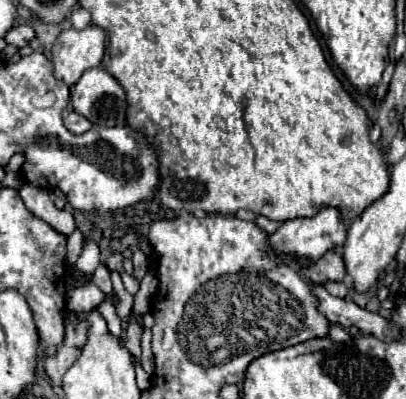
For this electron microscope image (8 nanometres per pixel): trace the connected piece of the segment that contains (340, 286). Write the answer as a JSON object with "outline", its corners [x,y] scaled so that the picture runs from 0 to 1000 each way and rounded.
{"outline":[[[800,707],[796,717],[800,717],[800,727],[805,727],[810,737],[835,742],[835,747],[850,747],[850,742],[860,737],[860,722],[850,717],[850,707]]]}

